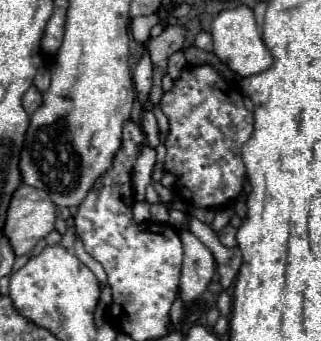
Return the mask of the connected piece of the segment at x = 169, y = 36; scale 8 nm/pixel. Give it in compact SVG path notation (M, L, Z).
M166 25L162 35L150 39L146 49L154 63L154 79L156 81L162 79L162 75L166 73L168 57L182 49L184 39L186 39L186 27L182 27L182 25Z

